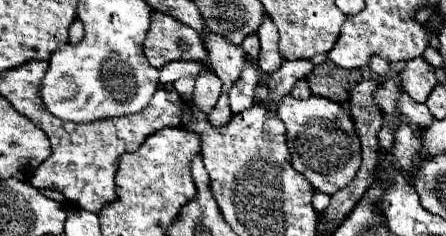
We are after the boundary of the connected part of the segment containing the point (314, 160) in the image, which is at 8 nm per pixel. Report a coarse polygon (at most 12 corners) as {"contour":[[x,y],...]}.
{"contour":[[280,101],[292,167],[334,195],[362,163],[338,105]]}

